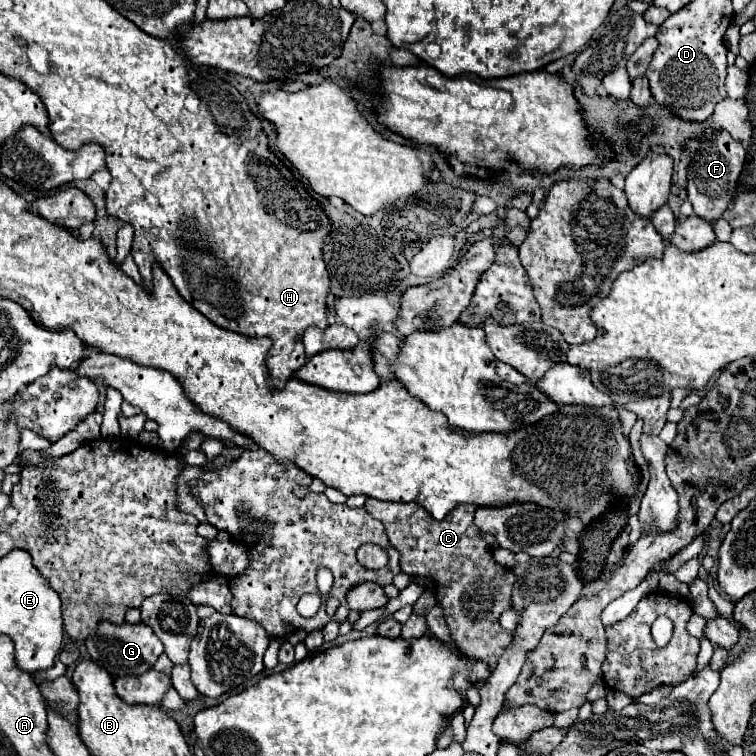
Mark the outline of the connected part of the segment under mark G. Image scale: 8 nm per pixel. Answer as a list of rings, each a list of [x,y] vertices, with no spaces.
[[[101,620],[95,634],[85,640],[87,652],[95,664],[101,664],[111,676],[139,676],[153,668],[163,654],[163,644],[147,624],[111,624]]]

